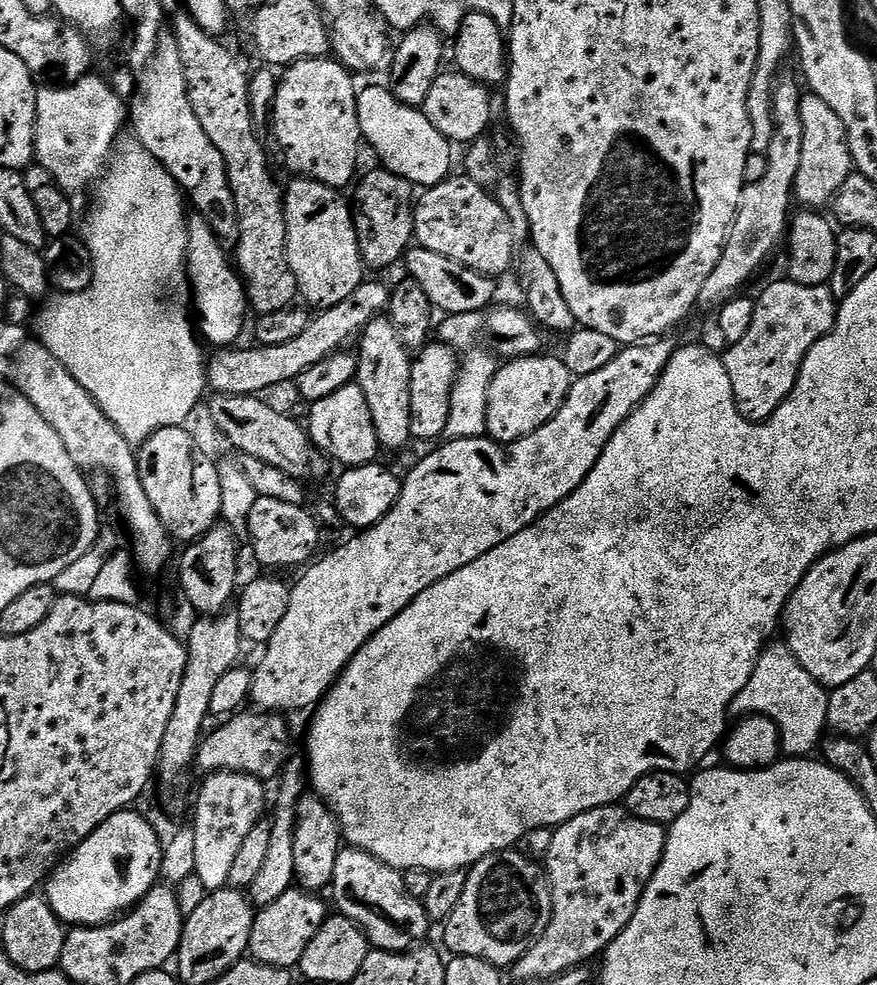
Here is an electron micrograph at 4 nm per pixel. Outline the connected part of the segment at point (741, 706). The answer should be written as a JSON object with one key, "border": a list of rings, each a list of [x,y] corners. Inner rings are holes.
{"border":[[[772,642],[760,653],[754,666],[754,674],[750,674],[750,682],[742,689],[742,694],[732,700],[731,711],[737,717],[765,716],[774,721],[780,731],[780,747],[788,758],[804,758],[821,747],[828,728],[829,689],[819,684],[794,658],[787,643]]]}

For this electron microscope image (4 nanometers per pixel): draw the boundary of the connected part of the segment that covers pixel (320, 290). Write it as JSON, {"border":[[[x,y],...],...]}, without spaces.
{"border":[[[307,178],[293,179],[292,185],[287,185],[284,193],[284,213],[286,214],[286,236],[288,238],[288,261],[290,268],[294,270],[296,278],[296,290],[299,299],[305,305],[313,304],[316,310],[333,308],[354,290],[358,290],[360,284],[365,283],[366,265],[364,255],[360,249],[360,235],[356,232],[356,217],[351,203],[343,200],[341,193],[335,188],[326,186],[317,180]]]}

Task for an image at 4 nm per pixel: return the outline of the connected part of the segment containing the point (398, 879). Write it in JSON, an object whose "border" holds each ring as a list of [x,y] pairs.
{"border":[[[341,847],[330,893],[336,899],[335,911],[350,918],[366,934],[373,949],[382,952],[411,952],[423,945],[430,921],[421,901],[406,890],[403,871],[391,868],[374,854],[361,848]]]}

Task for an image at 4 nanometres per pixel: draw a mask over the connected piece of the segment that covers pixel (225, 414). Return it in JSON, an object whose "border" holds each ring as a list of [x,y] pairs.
{"border":[[[216,394],[212,400],[212,420],[216,423],[216,428],[224,432],[224,436],[237,448],[237,453],[258,458],[270,466],[278,466],[278,470],[286,470],[292,476],[305,478],[313,476],[316,480],[324,480],[328,476],[329,457],[316,447],[312,437],[308,434],[308,429],[303,423],[291,420],[284,412],[279,412],[276,408],[271,408],[260,396],[223,396]]]}

